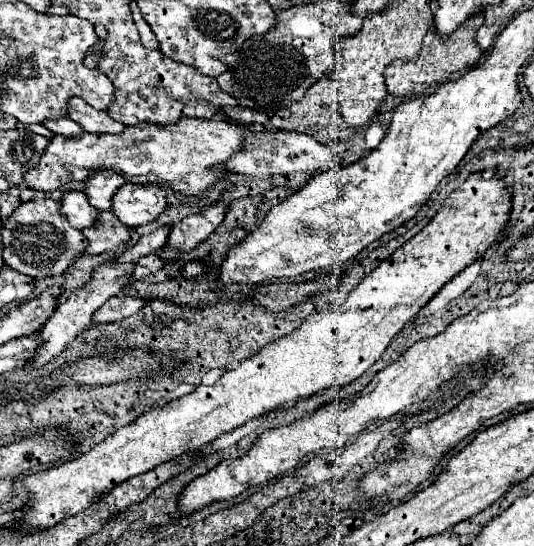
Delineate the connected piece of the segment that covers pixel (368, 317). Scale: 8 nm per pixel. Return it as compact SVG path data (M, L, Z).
M473 172L449 194L439 212L419 234L395 250L389 260L383 260L373 274L363 278L343 306L309 316L291 336L283 336L243 360L237 368L227 370L213 386L201 384L191 394L169 402L165 408L149 410L73 462L27 476L27 506L31 510L27 510L21 520L23 530L51 528L63 518L83 512L99 500L101 494L107 494L111 488L137 474L153 470L181 454L191 454L221 434L271 410L283 408L287 402L357 380L381 358L393 336L399 334L443 284L471 262L481 260L489 248L503 240L509 220L511 188L507 180L499 176L485 180L481 178L481 172Z

